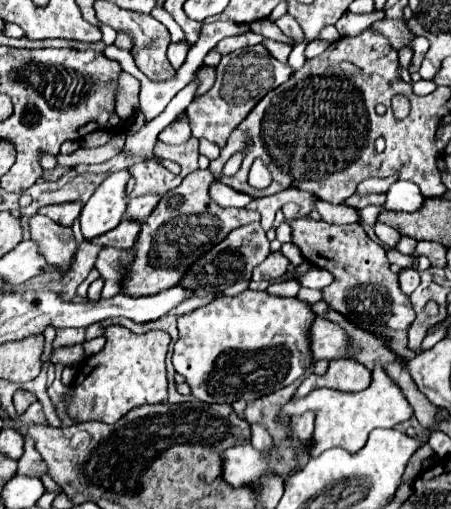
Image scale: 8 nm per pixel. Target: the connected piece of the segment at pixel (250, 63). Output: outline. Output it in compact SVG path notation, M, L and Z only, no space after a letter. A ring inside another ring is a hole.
M257 44L253 48L245 48L241 52L233 52L221 58L221 62L215 66L215 84L205 96L197 96L189 108L189 124L195 138L205 138L219 148L223 148L231 136L231 132L245 120L245 116L253 110L253 106L273 88L287 82L293 74L293 68L289 64L281 64L275 60L263 44Z

